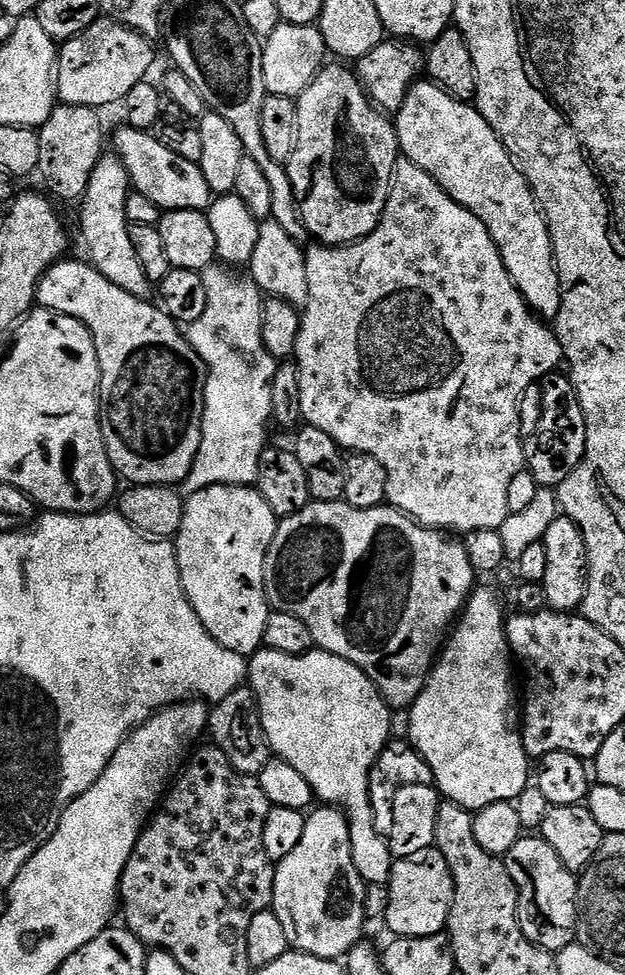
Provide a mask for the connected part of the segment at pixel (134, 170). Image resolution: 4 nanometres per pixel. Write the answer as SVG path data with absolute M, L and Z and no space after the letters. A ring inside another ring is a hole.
M123 126L116 132L116 148L124 168L128 172L131 187L140 192L150 202L154 202L162 210L194 210L207 209L212 203L214 194L202 174L199 164L186 158L178 158L174 150L166 150L162 146L159 135L143 128Z

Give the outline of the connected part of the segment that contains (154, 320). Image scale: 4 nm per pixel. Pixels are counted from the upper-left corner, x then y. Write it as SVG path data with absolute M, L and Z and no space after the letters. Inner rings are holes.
M61 259L48 269L43 280L40 281L38 296L41 301L48 300L47 307L54 312L61 312L67 316L73 316L83 322L92 331L92 340L96 343L96 357L100 359L100 394L103 407L106 409L106 423L104 424L104 441L108 447L110 462L116 467L121 477L128 479L129 485L134 484L166 484L169 486L179 485L187 478L192 469L194 458L200 449L200 431L202 430L202 414L204 413L204 382L205 377L200 376L192 368L201 367L200 355L190 346L187 335L178 327L175 320L164 311L163 307L149 302L147 299L126 294L114 282L110 282L98 269L92 267L91 263L80 260Z

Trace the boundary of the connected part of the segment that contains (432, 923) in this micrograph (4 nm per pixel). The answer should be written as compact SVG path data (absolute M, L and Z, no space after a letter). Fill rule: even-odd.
M430 847L418 854L401 856L393 863L392 873L386 885L388 891L388 909L384 916L388 919L388 928L396 938L426 938L427 936L441 935L447 929L452 903L456 897L456 887L450 874L450 866L446 858L437 848Z

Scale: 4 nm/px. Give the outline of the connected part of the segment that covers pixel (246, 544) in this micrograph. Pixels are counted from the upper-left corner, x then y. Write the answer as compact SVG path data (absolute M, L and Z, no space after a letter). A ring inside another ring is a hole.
M215 484L201 492L193 492L184 501L182 526L174 538L178 570L190 606L198 614L202 626L226 650L234 650L248 658L261 651L270 615L270 601L264 590L264 563L276 533L278 517L272 513L266 498L255 487L243 484Z

